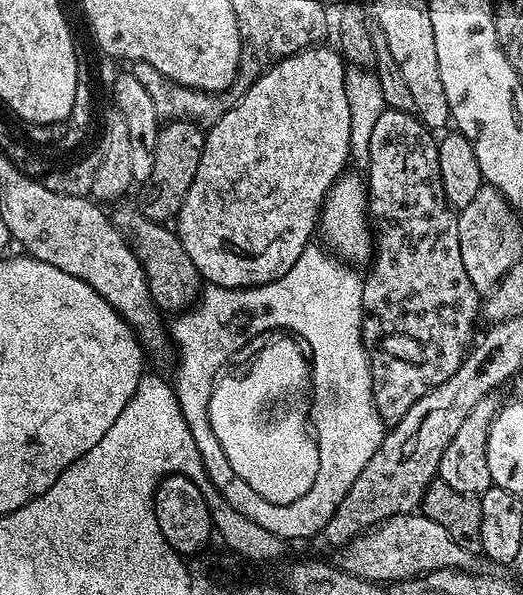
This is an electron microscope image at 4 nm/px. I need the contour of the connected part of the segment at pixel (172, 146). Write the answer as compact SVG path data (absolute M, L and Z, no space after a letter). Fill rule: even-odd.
M171 121L159 128L156 164L152 167L152 175L141 182L142 194L136 198L138 208L148 219L170 223L177 218L184 203L184 195L188 195L192 179L196 179L196 167L200 167L200 155L204 155L205 142L206 129L192 121Z

